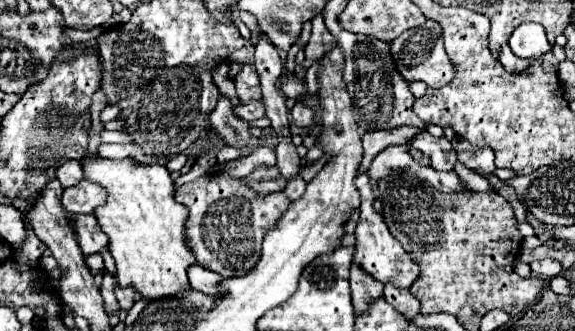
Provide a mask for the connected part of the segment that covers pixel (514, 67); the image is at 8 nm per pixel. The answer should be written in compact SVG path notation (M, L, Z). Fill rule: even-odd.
M507 43L501 47L499 61L501 61L501 65L503 65L507 71L521 71L523 67L529 67L529 65L531 65L531 61L523 61L523 59L519 59L517 55L513 55L513 51L511 51L511 47L509 47Z

